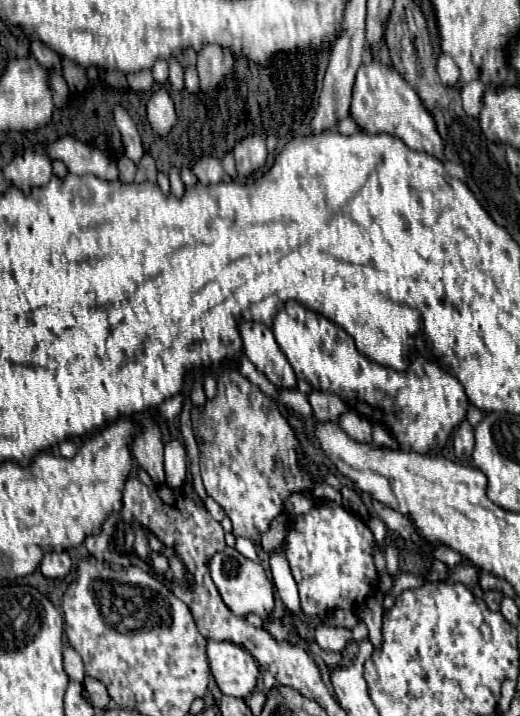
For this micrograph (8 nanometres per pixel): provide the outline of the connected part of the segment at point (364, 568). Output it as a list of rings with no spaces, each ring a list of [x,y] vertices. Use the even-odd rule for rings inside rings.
[[[314,502],[306,514],[296,516],[284,540],[284,552],[298,584],[302,612],[310,618],[322,618],[336,608],[356,610],[374,588],[374,536],[362,520],[348,514],[342,506]]]

